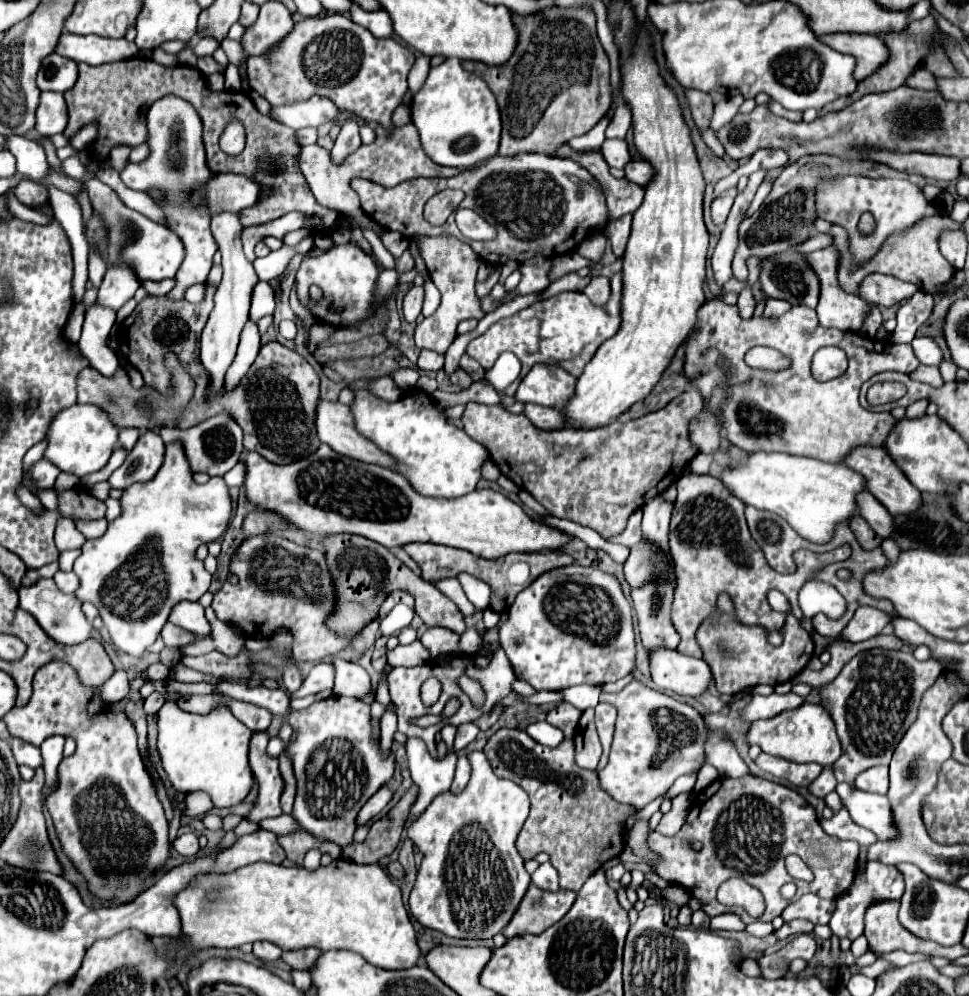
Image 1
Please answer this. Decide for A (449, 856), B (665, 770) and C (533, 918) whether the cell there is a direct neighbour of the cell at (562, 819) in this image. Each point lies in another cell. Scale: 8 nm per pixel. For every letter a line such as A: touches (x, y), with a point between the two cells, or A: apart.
A: touches (523, 789)
B: touches (611, 796)
C: touches (569, 889)

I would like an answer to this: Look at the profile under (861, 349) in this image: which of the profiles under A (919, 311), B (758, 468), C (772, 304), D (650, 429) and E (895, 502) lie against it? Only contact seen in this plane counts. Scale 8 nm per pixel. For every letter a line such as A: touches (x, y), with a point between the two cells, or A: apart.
A: touches (898, 343)
B: touches (796, 455)
C: touches (785, 312)
D: touches (698, 392)
E: touches (860, 445)

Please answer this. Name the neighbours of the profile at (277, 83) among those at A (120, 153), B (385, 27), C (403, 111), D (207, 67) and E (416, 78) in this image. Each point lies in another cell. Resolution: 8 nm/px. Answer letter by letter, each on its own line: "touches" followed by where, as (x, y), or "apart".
A: apart
B: touches (367, 29)
C: touches (392, 113)
D: apart
E: touches (409, 71)

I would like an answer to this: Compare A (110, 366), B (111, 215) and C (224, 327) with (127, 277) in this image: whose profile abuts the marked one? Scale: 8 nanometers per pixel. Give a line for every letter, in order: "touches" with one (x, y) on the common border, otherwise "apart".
A: touches (106, 305)
B: touches (130, 266)
C: apart

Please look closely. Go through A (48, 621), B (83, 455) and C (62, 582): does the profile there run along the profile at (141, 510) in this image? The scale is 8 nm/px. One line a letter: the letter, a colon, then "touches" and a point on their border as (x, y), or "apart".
A: touches (78, 598)
B: apart
C: touches (78, 580)

